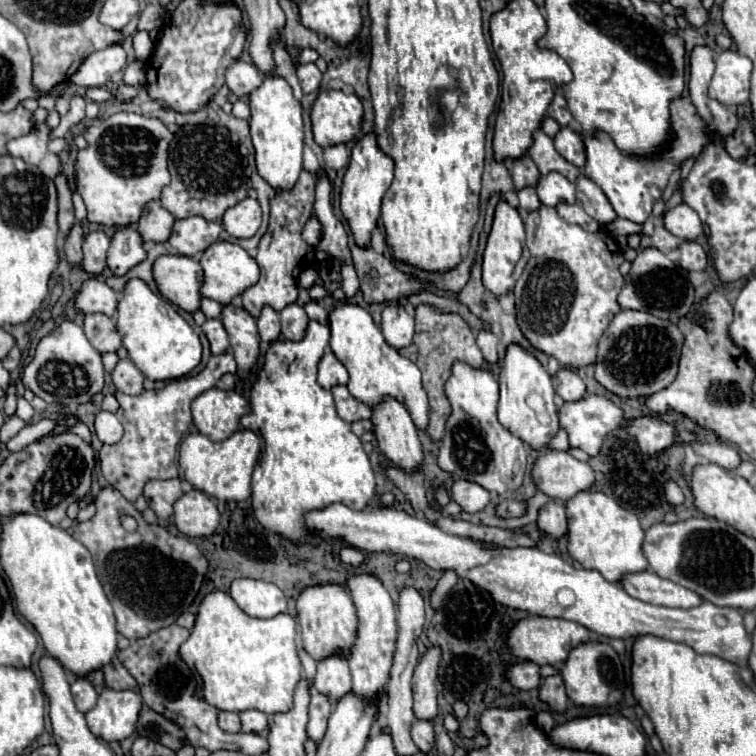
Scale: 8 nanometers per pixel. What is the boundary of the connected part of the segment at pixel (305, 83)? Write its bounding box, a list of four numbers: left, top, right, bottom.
[296,63,322,95]

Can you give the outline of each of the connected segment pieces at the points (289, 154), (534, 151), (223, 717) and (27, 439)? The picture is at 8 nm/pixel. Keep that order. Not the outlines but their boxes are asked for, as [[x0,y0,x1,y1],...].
[[250,73,304,189],[528,129,580,181],[218,711,242,733],[6,419,58,451]]

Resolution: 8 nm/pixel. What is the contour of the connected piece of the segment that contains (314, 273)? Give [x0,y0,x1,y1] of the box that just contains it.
[298,267,320,289]

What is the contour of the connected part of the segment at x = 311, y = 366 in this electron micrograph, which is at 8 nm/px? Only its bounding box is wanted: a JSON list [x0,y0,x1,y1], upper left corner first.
[240,321,376,541]

